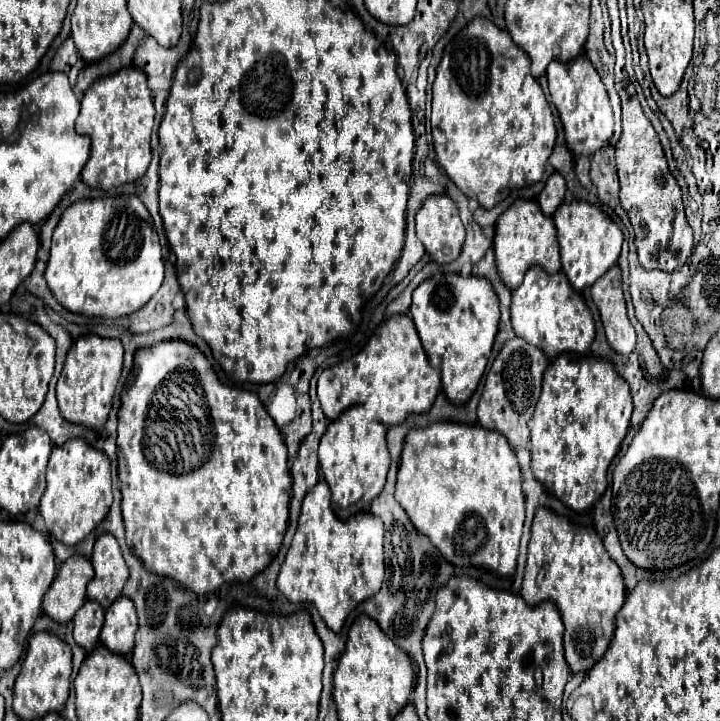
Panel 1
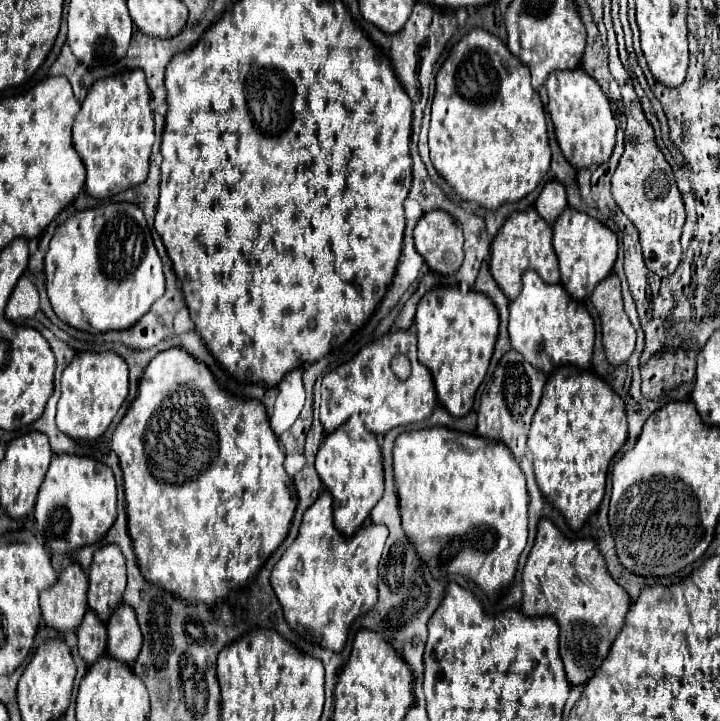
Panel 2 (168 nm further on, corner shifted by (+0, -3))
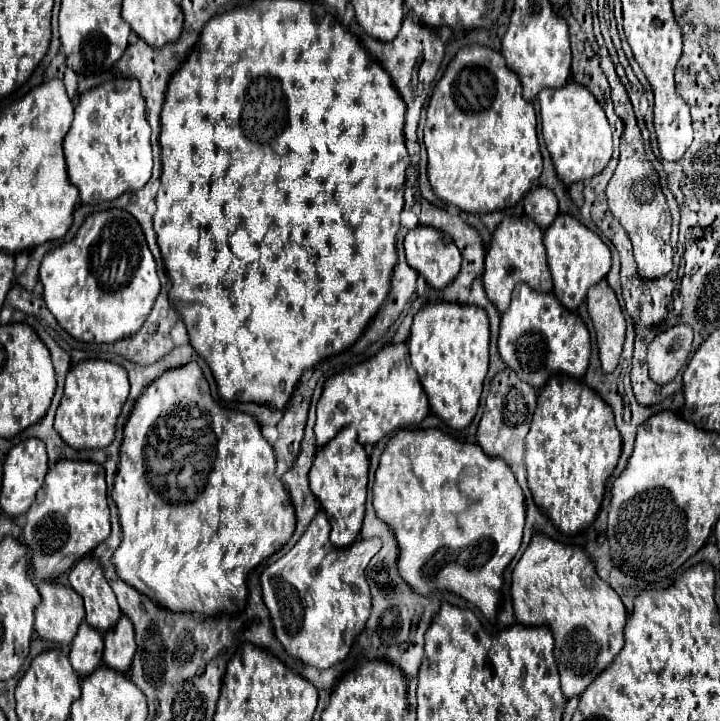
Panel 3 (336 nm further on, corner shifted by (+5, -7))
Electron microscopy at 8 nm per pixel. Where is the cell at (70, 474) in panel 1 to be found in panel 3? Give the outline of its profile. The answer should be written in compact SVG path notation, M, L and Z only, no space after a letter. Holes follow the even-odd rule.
M60 460L56 462L46 478L42 490L30 510L26 512L24 538L30 552L32 568L42 572L46 578L54 578L86 556L110 534L108 516L108 494L104 468L96 462Z

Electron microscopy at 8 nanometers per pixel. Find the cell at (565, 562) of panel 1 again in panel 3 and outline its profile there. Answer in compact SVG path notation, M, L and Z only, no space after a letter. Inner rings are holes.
M536 532L512 572L512 602L520 624L546 624L550 628L566 698L580 696L622 650L626 608L620 596L594 572L592 560L578 546L560 544Z

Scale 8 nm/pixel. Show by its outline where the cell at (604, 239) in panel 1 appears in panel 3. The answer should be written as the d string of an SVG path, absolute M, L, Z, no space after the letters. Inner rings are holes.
M572 214L556 216L556 220L544 232L544 246L546 246L546 254L548 254L548 266L550 266L550 272L554 278L554 296L558 296L558 300L566 308L576 310L584 302L588 288L598 284L610 272L612 258L610 258L608 246L600 240L598 234L588 230Z

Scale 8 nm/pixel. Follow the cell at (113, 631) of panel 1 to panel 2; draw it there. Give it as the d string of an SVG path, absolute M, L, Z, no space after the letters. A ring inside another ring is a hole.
M121 604L107 622L107 652L111 658L133 664L141 650L141 630L135 610L129 604Z

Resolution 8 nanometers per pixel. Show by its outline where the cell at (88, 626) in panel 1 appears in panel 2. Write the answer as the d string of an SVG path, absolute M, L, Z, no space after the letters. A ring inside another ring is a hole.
M87 612L83 622L77 628L79 638L79 656L91 666L99 656L105 654L107 646L107 630L105 624L95 616L95 612Z

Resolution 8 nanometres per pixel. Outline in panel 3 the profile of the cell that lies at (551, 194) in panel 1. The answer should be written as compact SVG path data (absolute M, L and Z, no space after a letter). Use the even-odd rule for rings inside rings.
M536 188L524 198L524 212L546 230L558 214L558 200L550 188Z

